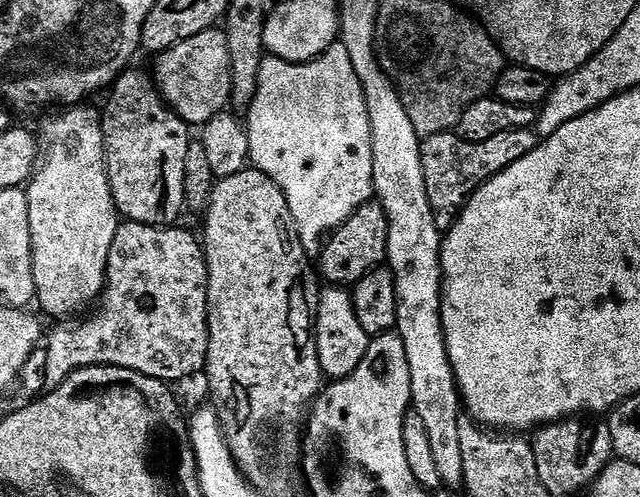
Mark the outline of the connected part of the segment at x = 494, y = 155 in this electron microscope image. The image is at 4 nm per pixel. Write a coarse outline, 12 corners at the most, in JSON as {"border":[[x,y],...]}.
{"border":[[533,127],[484,142],[422,140],[428,202],[449,229],[485,180],[539,142]]}

